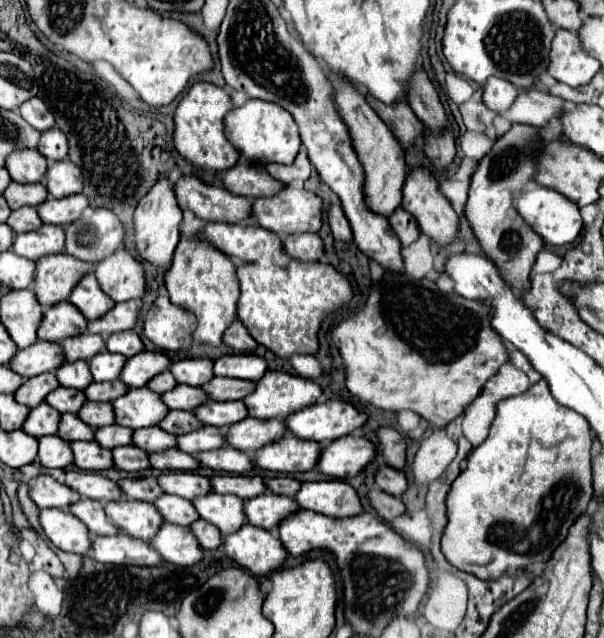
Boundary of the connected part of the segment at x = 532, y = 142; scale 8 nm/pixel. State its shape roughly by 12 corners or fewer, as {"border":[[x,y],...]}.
{"border":[[513,125],[471,177],[465,217],[511,289],[543,239],[511,203],[543,139]]}

